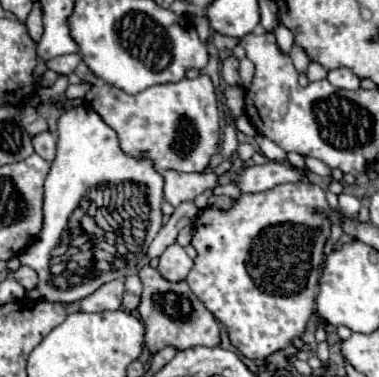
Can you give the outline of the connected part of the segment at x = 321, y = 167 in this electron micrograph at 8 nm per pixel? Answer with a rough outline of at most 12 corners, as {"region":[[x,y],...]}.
{"region":[[304,156],[310,172],[330,176],[330,168],[316,158]]}

